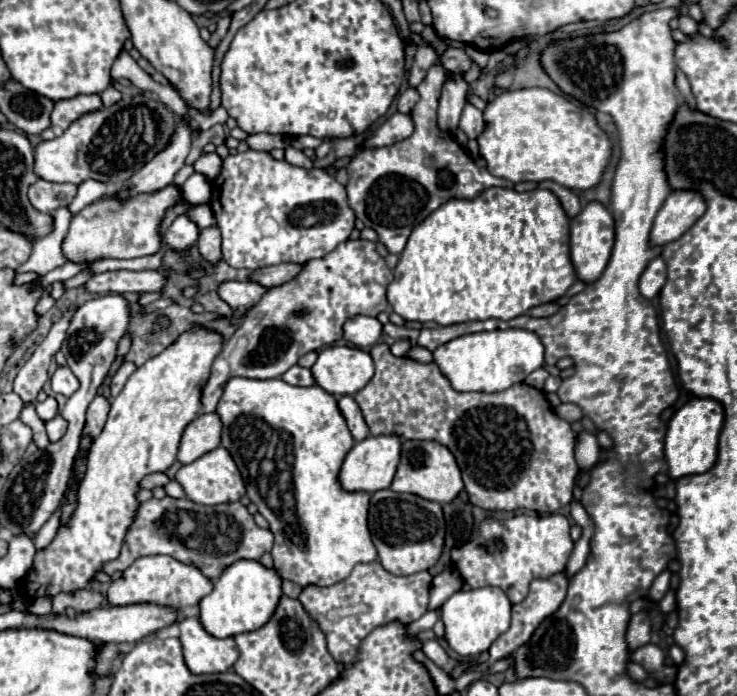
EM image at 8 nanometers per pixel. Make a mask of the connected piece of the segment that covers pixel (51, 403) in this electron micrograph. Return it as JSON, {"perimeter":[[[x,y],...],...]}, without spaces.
{"perimeter":[[[46,398],[46,402],[38,402],[36,404],[36,414],[38,414],[38,418],[40,420],[52,420],[54,416],[56,416],[56,410],[58,410],[58,404],[56,404],[56,400],[54,398]]]}

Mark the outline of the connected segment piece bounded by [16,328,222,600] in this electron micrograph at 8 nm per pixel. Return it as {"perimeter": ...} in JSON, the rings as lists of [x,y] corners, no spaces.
{"perimeter":[[[196,328],[184,332],[172,346],[168,346],[156,358],[148,360],[128,378],[124,390],[112,400],[108,420],[102,432],[92,442],[86,460],[86,472],[76,490],[74,512],[70,520],[58,528],[54,540],[46,548],[36,552],[30,572],[16,588],[20,594],[24,594],[28,600],[36,600],[40,596],[54,598],[60,592],[74,594],[78,590],[90,588],[90,582],[96,578],[96,572],[102,572],[106,562],[116,560],[120,556],[122,540],[126,538],[126,532],[134,522],[134,516],[140,506],[136,498],[136,494],[140,492],[140,482],[148,474],[166,472],[176,462],[182,432],[198,416],[202,408],[200,390],[210,376],[210,364],[218,356],[220,348],[222,348],[222,338],[218,334],[206,328]]]}

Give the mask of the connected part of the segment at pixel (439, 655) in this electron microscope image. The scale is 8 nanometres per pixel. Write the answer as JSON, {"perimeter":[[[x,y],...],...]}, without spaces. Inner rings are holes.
{"perimeter":[[[426,640],[424,646],[422,646],[422,652],[424,652],[434,664],[438,664],[444,672],[450,672],[450,670],[456,666],[456,660],[452,660],[452,658],[444,652],[444,648],[438,644],[438,640]]]}

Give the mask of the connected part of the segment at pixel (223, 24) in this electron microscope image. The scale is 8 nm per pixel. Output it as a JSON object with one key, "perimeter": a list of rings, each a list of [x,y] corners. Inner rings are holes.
{"perimeter":[[[222,14],[222,16],[218,18],[218,28],[216,28],[216,32],[212,34],[212,38],[210,38],[210,42],[208,42],[212,48],[216,48],[218,42],[220,42],[220,40],[224,38],[224,34],[228,32],[230,20],[232,20],[232,14]]]}

